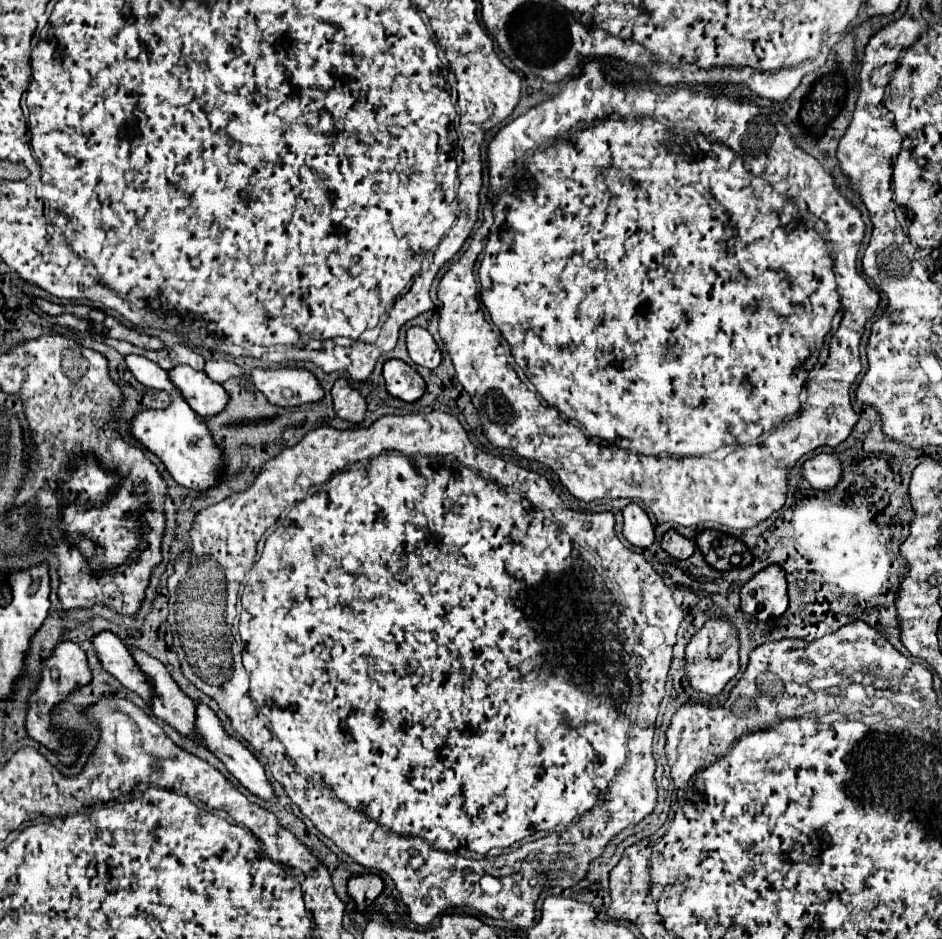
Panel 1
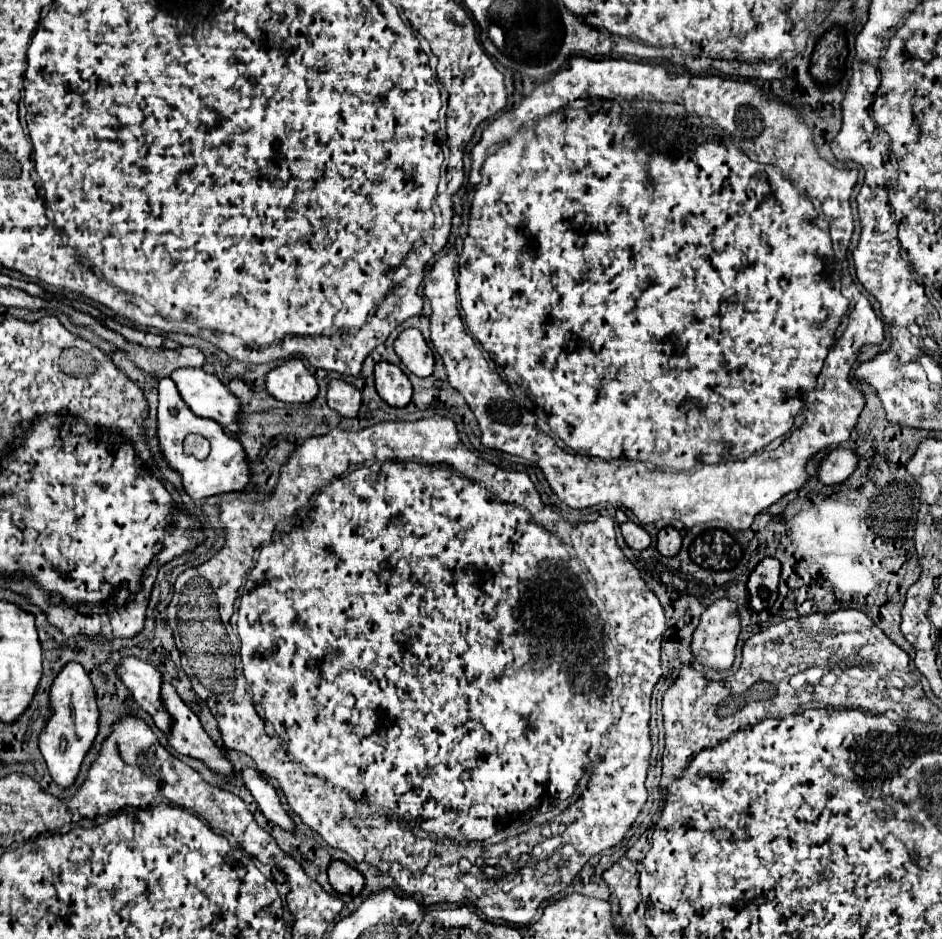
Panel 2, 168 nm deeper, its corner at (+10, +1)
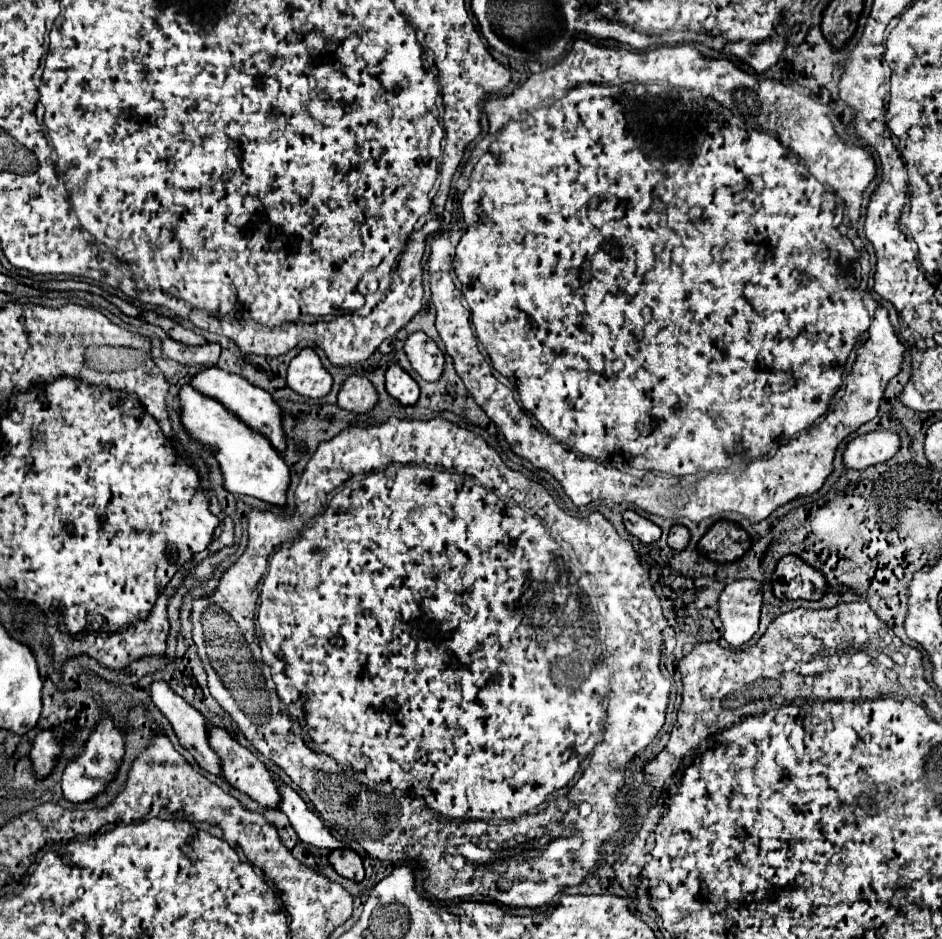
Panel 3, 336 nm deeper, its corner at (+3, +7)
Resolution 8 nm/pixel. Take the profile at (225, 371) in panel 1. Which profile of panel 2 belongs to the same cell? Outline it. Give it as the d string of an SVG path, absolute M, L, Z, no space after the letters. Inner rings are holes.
M291 358L283 366L271 370L265 386L273 398L289 404L311 402L319 392L313 374L305 368L301 358Z

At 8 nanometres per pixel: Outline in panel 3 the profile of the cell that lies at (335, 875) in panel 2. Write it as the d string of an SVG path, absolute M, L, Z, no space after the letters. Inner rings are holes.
M338 848L338 850L332 850L330 856L328 856L330 864L334 866L334 870L352 880L352 882L362 882L364 880L364 866L362 866L362 858L350 850L350 848Z

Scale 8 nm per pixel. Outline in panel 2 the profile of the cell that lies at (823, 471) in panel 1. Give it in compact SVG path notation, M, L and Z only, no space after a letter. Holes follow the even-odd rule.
M837 448L833 450L819 468L819 478L823 484L831 486L831 484L841 484L845 482L857 468L859 464L859 456L855 450L849 448Z

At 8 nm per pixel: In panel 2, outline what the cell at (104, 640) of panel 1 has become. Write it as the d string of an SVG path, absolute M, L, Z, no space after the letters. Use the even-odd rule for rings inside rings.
M125 656L123 662L117 668L117 676L123 680L123 684L131 690L135 702L151 714L155 726L169 734L173 726L173 718L169 718L169 712L165 710L161 702L161 674L143 660L137 660L133 656Z

